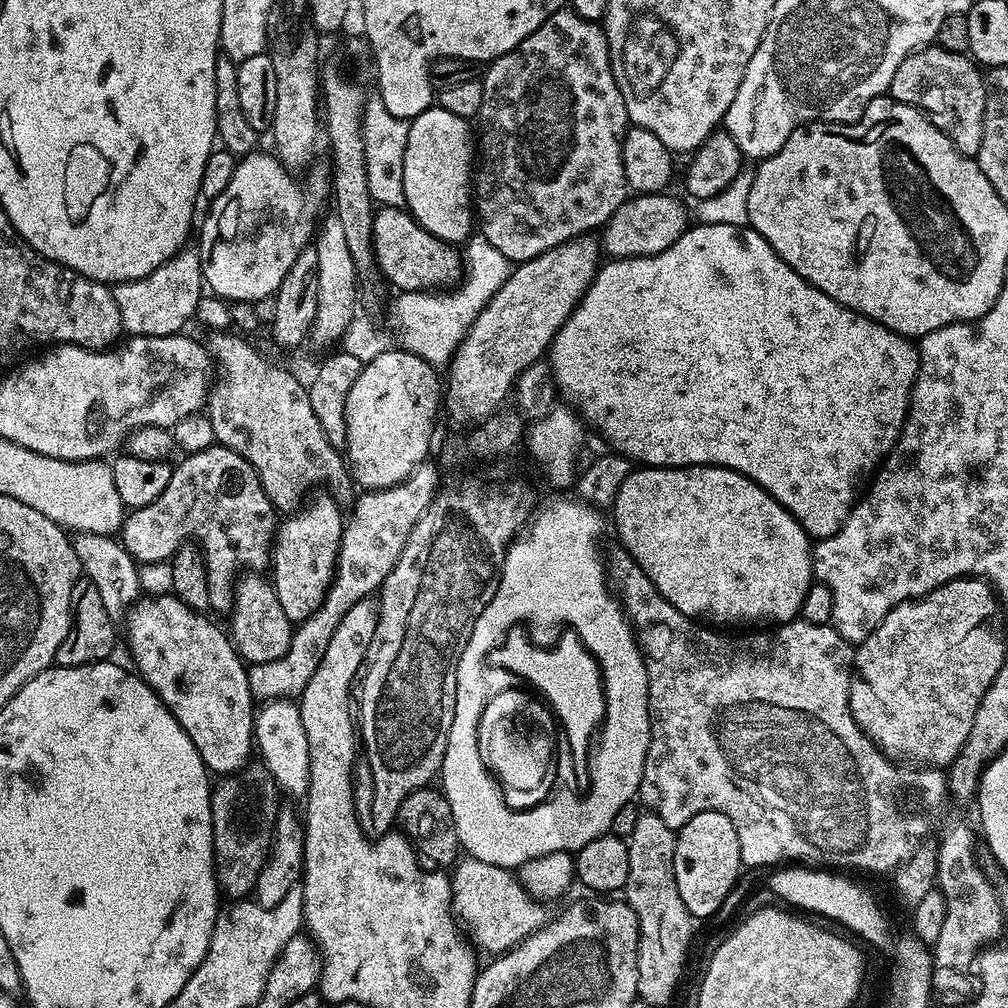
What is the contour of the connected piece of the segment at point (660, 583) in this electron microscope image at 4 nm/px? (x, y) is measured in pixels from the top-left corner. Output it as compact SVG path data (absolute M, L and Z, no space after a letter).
M640 466L628 477L618 490L616 499L610 505L610 513L616 519L619 543L636 559L636 565L654 582L654 586L682 614L691 620L708 626L728 626L724 624L744 624L740 626L772 626L786 624L800 616L802 602L814 582L812 571L813 541L807 532L787 510L764 488L759 488L750 478L729 468L715 466L693 466L691 468L665 468L663 466Z

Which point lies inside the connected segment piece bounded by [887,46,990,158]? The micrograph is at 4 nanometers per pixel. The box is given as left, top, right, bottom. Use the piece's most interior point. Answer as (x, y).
(948, 86)

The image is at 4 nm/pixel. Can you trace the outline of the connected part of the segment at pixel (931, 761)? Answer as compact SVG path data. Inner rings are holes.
M979 578L951 580L938 586L933 592L927 592L925 596L894 606L894 610L890 610L890 614L886 614L882 623L858 645L854 652L850 710L854 714L857 726L875 742L876 747L885 756L903 758L905 761L915 762L920 766L928 765L941 770L947 769L948 765L954 762L954 758L962 750L962 746L970 734L970 726L974 726L974 714L978 714L978 706L982 702L986 690L990 690L990 682L994 682L998 670L1006 663L1004 640L1000 637L999 626L996 625L996 612L998 613L998 597L988 581Z

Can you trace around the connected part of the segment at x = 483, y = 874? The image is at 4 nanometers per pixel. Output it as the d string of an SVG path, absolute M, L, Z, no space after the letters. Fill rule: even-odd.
M465 855L463 859L457 859L451 869L453 872L450 872L452 910L459 923L466 929L467 939L481 953L511 952L526 937L539 932L549 923L550 917L544 909L547 907L538 902L536 897L531 896L509 869L499 868L490 862L482 862L470 855Z

